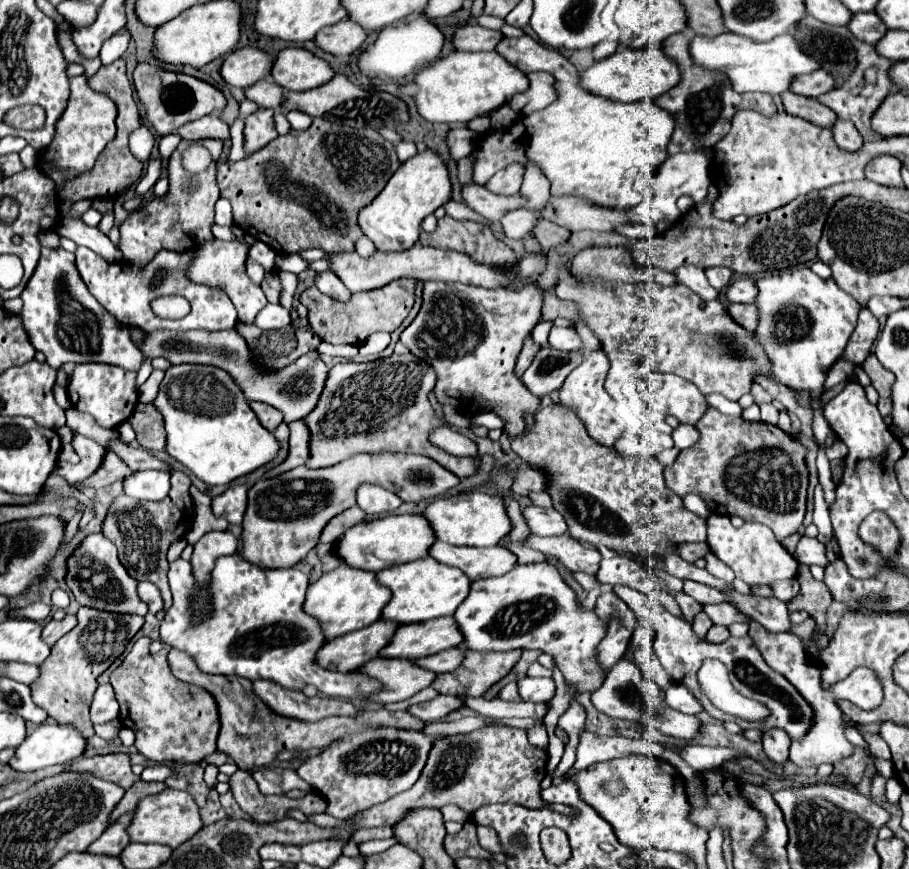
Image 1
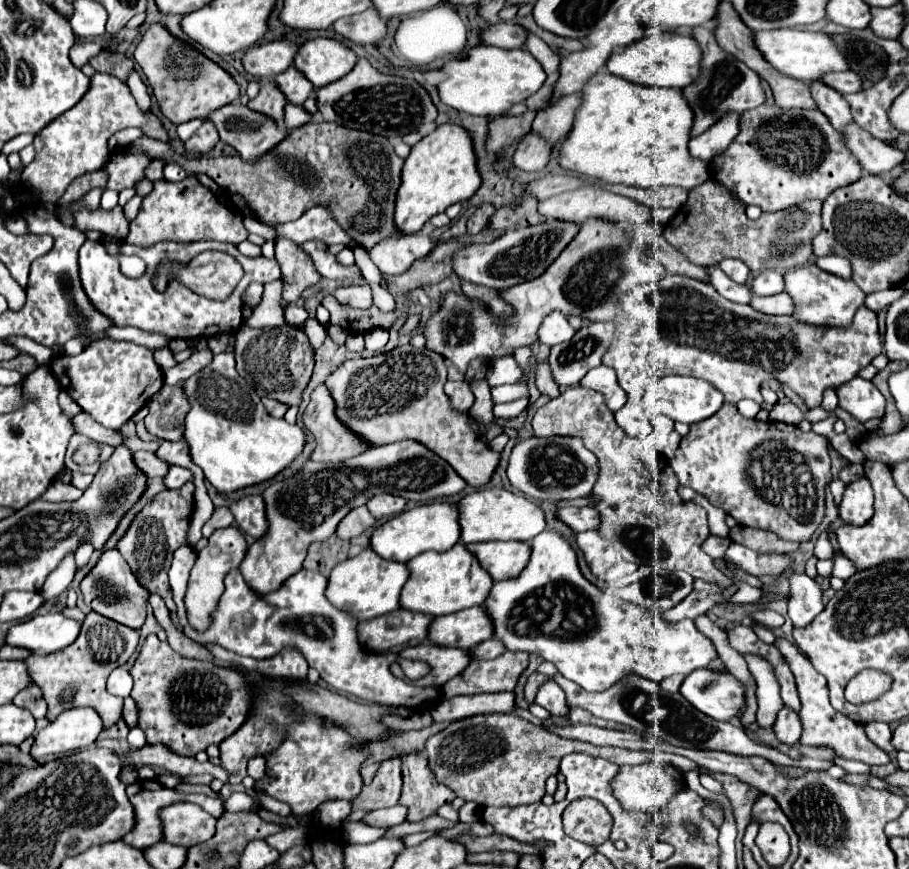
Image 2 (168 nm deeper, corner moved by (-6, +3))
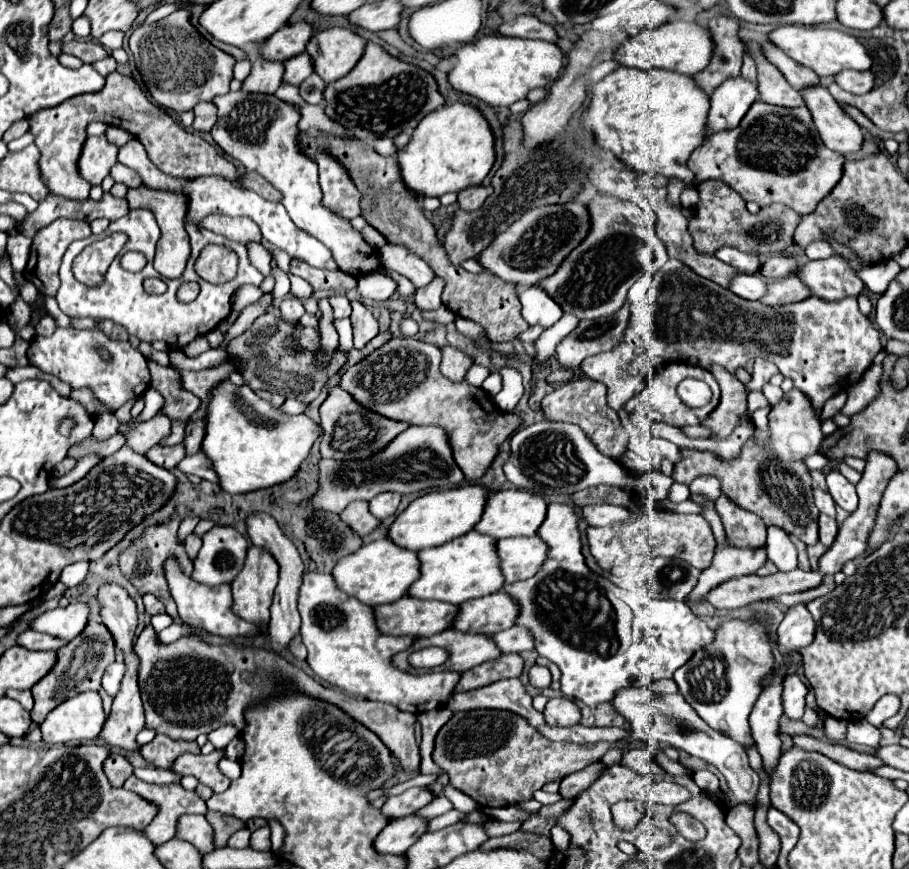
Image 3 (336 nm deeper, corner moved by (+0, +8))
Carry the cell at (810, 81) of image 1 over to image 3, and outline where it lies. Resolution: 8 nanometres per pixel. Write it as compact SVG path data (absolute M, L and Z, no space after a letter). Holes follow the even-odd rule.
M848 70L848 72L840 72L834 78L834 82L838 86L842 86L850 94L864 94L864 92L868 92L868 90L874 88L874 74L872 72Z

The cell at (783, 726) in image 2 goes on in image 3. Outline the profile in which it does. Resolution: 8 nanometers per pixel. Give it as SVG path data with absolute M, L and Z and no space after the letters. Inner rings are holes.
M788 674L784 680L784 716L788 718L802 718L806 708L806 694L808 686L802 682L800 676Z

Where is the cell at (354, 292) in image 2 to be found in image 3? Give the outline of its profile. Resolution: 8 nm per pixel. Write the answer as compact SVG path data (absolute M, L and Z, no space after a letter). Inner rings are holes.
M352 302L350 320L354 330L354 350L362 350L378 334L378 320L362 302Z

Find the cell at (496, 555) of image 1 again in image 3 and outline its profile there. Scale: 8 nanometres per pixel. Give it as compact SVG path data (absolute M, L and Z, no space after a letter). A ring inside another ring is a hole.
M540 536L532 538L506 538L498 540L498 556L502 560L500 568L506 576L506 584L532 578L540 564L548 558L548 544Z

